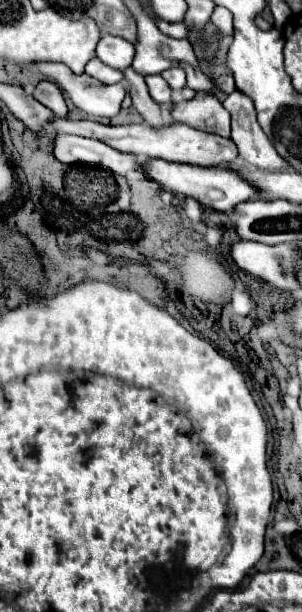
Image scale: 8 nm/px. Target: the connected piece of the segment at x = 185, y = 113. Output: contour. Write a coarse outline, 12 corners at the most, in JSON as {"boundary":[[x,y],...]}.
{"boundary":[[212,93],[170,107],[178,123],[230,137],[230,113]]}

